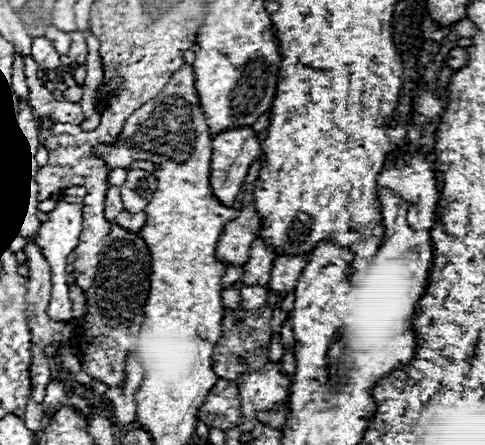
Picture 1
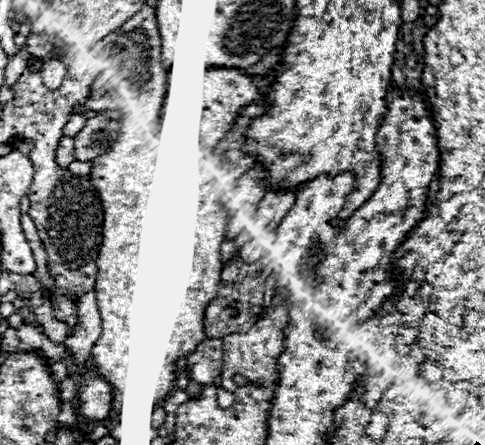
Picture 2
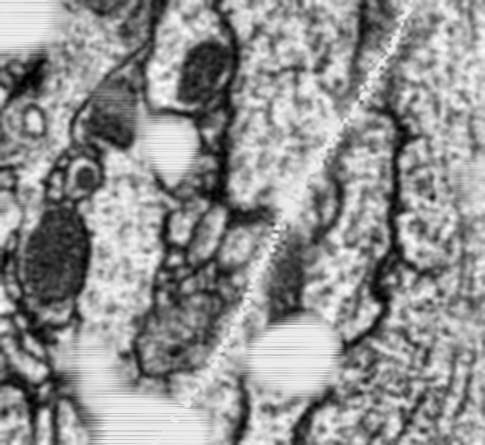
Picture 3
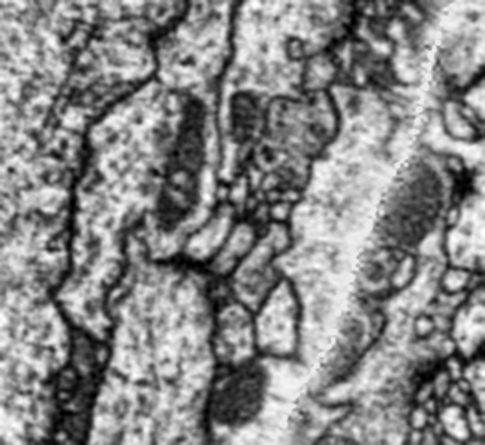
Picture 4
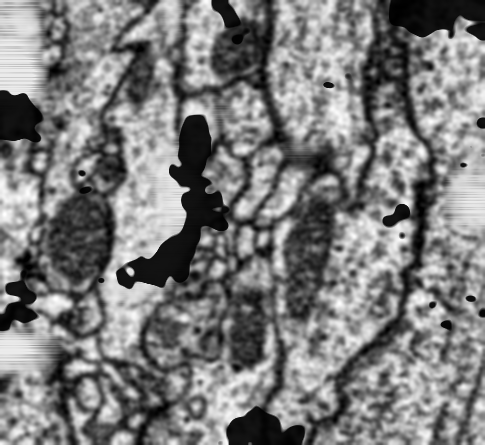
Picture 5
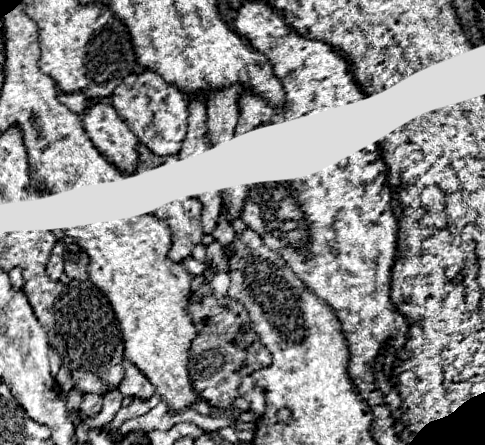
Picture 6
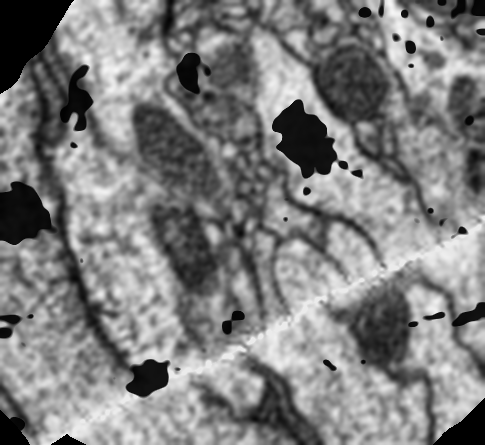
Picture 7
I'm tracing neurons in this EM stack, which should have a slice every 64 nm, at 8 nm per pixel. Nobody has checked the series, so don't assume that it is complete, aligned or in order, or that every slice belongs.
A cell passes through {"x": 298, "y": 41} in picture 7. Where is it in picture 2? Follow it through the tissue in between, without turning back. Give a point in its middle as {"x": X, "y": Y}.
{"x": 90, "y": 321}

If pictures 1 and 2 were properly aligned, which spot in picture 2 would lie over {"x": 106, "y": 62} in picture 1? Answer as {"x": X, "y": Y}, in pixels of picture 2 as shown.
{"x": 58, "y": 2}

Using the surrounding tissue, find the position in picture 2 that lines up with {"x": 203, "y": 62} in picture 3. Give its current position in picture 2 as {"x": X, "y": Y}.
{"x": 262, "y": 12}

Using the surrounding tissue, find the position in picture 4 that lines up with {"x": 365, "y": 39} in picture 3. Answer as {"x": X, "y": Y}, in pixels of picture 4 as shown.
{"x": 81, "y": 411}

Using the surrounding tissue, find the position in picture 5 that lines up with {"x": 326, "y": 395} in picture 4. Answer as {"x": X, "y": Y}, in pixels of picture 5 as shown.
{"x": 150, "y": 45}

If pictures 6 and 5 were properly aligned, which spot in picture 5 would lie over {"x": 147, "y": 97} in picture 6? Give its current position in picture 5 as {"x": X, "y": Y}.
{"x": 252, "y": 101}

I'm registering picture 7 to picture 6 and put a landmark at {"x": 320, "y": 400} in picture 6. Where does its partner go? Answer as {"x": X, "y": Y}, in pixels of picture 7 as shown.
{"x": 112, "y": 59}

